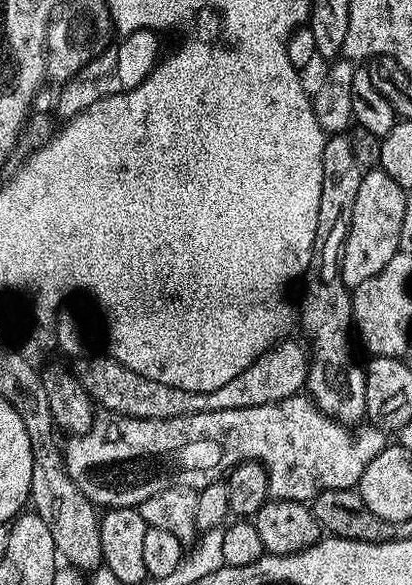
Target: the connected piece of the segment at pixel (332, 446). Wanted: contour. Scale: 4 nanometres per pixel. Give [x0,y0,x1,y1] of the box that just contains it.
[62,395,389,509]

